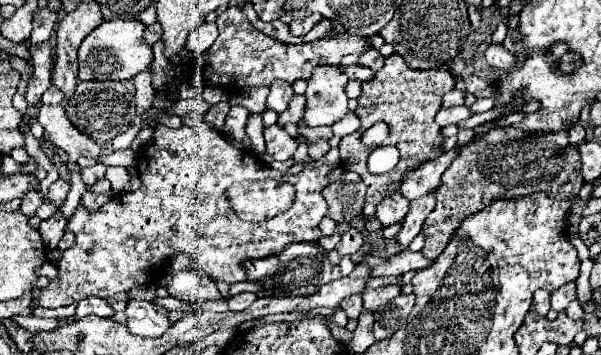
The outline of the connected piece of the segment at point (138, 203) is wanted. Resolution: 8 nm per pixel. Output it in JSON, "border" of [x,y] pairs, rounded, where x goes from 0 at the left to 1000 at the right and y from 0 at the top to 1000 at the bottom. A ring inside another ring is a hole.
{"border":[[[333,344],[319,361],[300,355],[293,366],[280,355],[260,355],[250,411],[230,445],[230,490],[236,507],[233,535],[190,552],[163,597],[146,597],[140,580],[130,580],[123,620],[113,625],[113,648],[126,659],[126,682],[120,699],[103,710],[103,727],[93,744],[97,777],[77,811],[70,811],[57,862],[100,868],[100,862],[126,856],[143,834],[163,834],[170,845],[183,845],[196,823],[213,823],[223,806],[253,800],[270,766],[270,744],[300,710],[316,721],[316,744],[323,761],[346,772],[346,783],[356,794],[376,794],[376,800],[403,794],[409,789],[409,761],[403,749],[409,732],[446,727],[466,715],[466,704],[473,704],[473,693],[479,687],[526,682],[536,665],[529,631],[546,592],[542,563],[536,558],[536,535],[539,524],[549,518],[549,490],[559,473],[566,473],[566,456],[536,462],[532,473],[502,479],[499,490],[463,485],[446,473],[423,434],[409,423],[393,423],[393,411],[386,411],[379,389],[346,344]],[[443,501],[459,501],[493,518],[493,563],[486,586],[476,592],[476,608],[456,608],[453,620],[439,620],[439,625],[399,620],[376,563],[376,530],[389,513],[443,507]]]}

